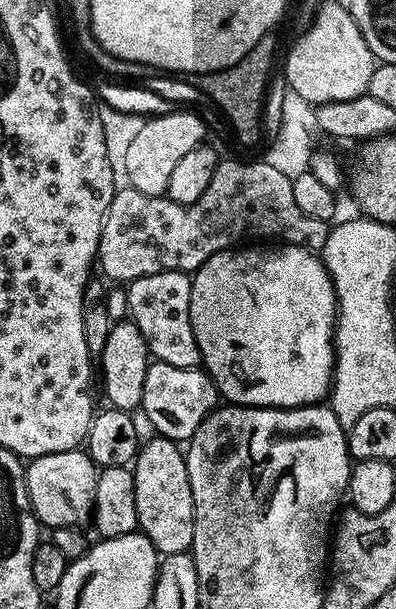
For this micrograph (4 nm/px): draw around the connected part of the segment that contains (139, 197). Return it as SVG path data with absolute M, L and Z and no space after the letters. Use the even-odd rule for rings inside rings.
M220 160L212 171L207 190L193 204L179 205L168 196L147 196L128 185L122 186L121 190L118 188L105 213L97 248L97 263L105 273L104 278L123 285L143 275L159 274L164 270L193 273L211 255L232 248L247 237L275 237L284 244L303 246L319 253L326 246L330 224L304 214L296 204L292 178L266 161L259 161Z

